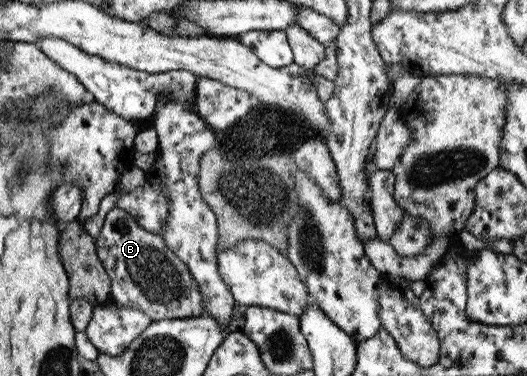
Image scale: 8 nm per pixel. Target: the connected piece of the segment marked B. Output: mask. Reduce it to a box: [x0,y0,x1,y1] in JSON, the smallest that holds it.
[95,209,205,321]

